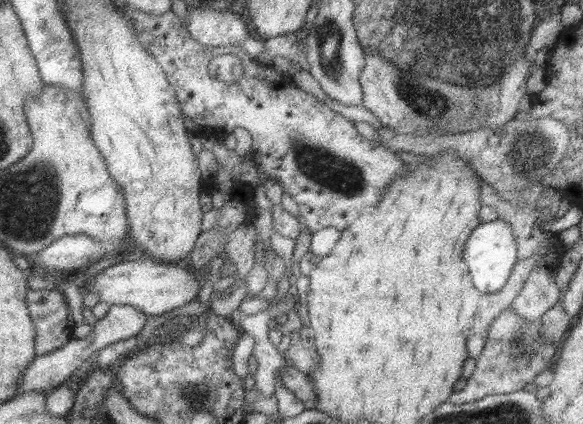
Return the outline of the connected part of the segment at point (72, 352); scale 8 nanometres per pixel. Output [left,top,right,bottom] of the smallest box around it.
[18,305,149,394]

